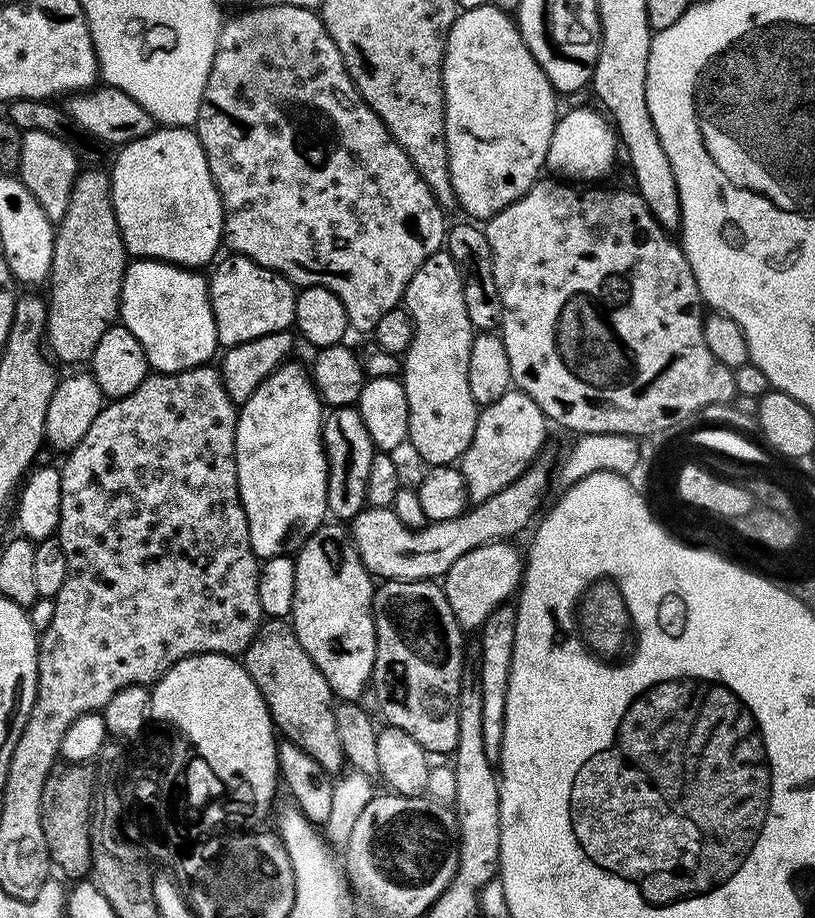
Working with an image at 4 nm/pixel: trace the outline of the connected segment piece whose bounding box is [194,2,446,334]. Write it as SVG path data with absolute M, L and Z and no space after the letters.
M287 2L280 4L264 4L261 8L248 8L245 12L240 12L237 16L232 16L223 21L220 25L220 33L216 39L216 53L212 59L212 69L206 78L206 86L202 94L202 102L198 106L198 114L194 125L196 137L202 142L202 150L206 154L206 162L210 166L210 174L212 180L216 184L216 189L220 191L220 201L224 207L224 239L223 243L228 244L233 253L237 256L245 256L250 258L256 264L269 268L272 272L277 272L280 276L284 276L294 286L300 288L309 288L310 286L326 286L326 290L330 290L334 294L338 294L338 298L342 302L342 306L346 310L346 318L349 325L353 329L356 328L360 332L375 333L378 322L382 322L385 314L390 314L390 310L401 307L404 291L410 282L410 278L414 278L414 274L418 274L418 266L422 266L422 262L426 262L426 258L430 258L430 254L441 251L446 244L446 223L444 224L445 209L434 198L434 194L430 190L430 186L426 186L426 182L418 174L418 170L414 170L414 166L410 162L410 158L406 154L406 150L402 150L402 146L398 146L398 142L394 142L394 138L390 134L390 130L382 122L382 118L378 118L378 114L374 114L374 110L370 110L370 106L362 98L362 94L356 88L356 83L350 78L350 74L346 70L346 66L342 62L342 54L338 50L338 46L334 46L334 38L330 38L330 34L326 30L326 26L320 21L319 11L303 8L302 6L290 6Z

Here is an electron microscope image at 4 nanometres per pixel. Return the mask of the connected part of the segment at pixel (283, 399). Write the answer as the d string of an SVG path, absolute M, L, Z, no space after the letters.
M285 362L280 367L273 370L266 379L261 382L246 403L239 405L236 418L236 473L238 474L238 490L240 491L240 501L244 507L244 513L248 519L248 533L250 534L250 546L254 554L261 561L269 560L271 556L283 556L292 554L299 549L300 545L315 534L316 529L325 523L329 515L328 510L328 455L324 452L324 417L326 415L325 405L320 399L319 392L316 391L315 384L309 369L300 364Z

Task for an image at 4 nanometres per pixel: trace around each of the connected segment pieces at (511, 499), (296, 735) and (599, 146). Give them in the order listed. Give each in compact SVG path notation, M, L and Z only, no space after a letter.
M533 462L518 479L510 482L510 486L498 490L498 494L490 498L473 503L458 518L434 520L422 528L407 528L402 522L398 522L398 514L394 514L391 508L365 507L364 511L359 512L350 522L352 541L356 544L360 560L366 566L366 570L381 581L443 578L450 570L450 566L454 566L454 562L462 558L462 554L470 554L470 550L478 546L511 541L516 538L512 536L518 535L528 523L529 525L533 523L532 515L536 511L537 513L541 511L540 503L543 502L544 495L548 492L548 468L540 463Z
M284 618L265 619L242 654L242 663L262 694L277 733L285 741L306 750L322 770L339 773L346 761L342 742L338 740L338 725L334 720L336 704L330 682L326 682L322 670L314 666L314 658L302 650L302 642L298 642L291 623Z
M576 108L559 117L556 129L550 138L548 153L544 159L547 171L553 177L568 182L600 182L616 160L618 136L607 115L592 108Z

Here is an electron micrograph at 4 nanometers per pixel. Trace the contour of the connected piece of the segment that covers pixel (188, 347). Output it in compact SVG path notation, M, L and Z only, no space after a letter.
M136 258L124 271L122 294L120 295L120 315L125 328L142 342L142 350L148 359L149 369L157 373L185 372L187 368L198 368L209 363L212 355L217 355L216 327L214 314L208 301L208 282L199 271L181 268L179 264L169 264L162 260Z

